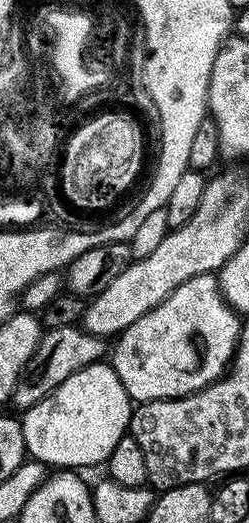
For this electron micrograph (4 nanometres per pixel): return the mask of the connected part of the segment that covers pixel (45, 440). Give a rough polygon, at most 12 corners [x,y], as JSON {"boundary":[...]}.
{"boundary":[[91,363],[22,412],[27,454],[106,464],[133,401]]}

